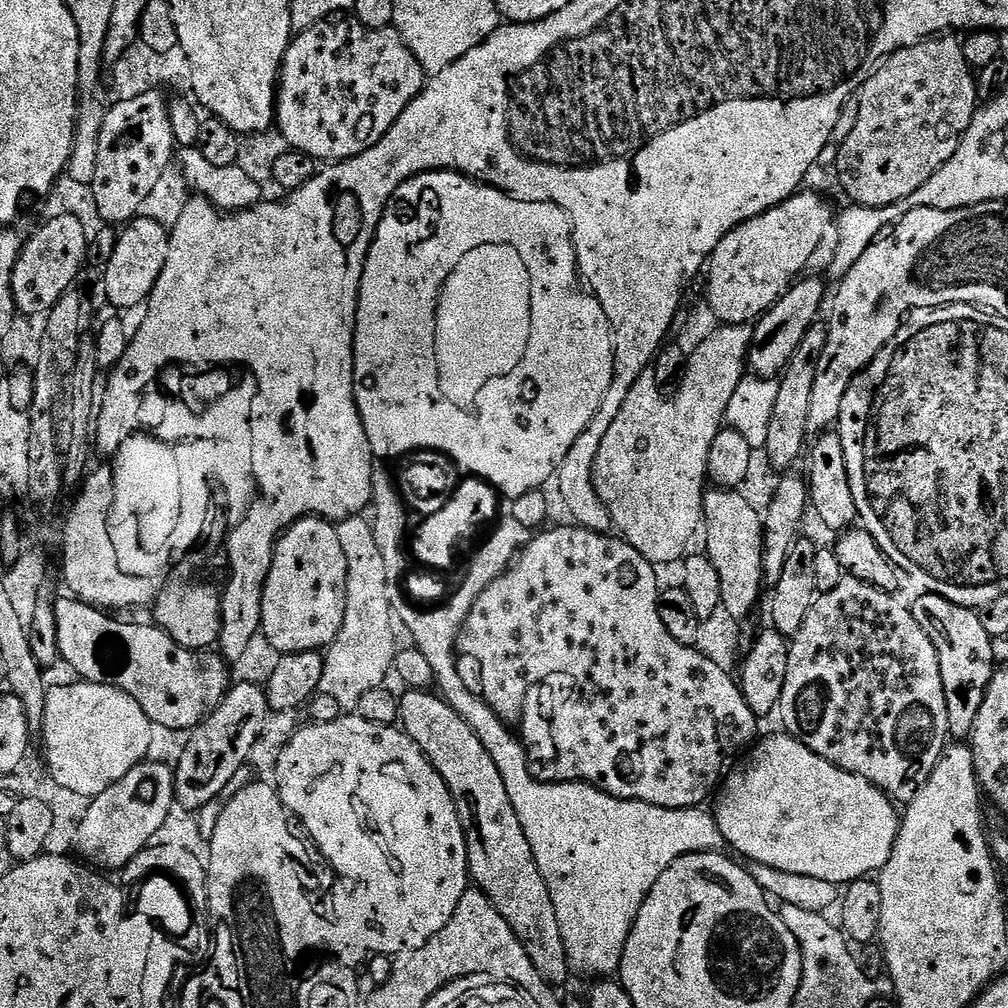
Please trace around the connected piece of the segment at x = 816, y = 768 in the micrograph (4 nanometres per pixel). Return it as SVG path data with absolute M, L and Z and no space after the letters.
M781 734L762 740L727 773L719 789L720 801L714 807L714 815L723 843L729 844L733 853L741 852L736 854L752 864L786 870L786 874L822 878L822 882L837 886L847 886L879 873L890 858L902 821L890 797L866 778L826 762L826 758L814 754L814 750L793 736Z

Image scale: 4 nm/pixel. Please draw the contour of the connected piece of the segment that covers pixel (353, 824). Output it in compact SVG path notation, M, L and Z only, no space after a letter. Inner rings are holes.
M344 714L329 724L309 723L307 727L294 733L289 738L288 745L281 750L280 757L276 760L274 787L279 792L285 809L295 819L297 816L304 823L305 830L312 835L311 843L316 843L320 847L321 854L328 859L329 866L333 868L331 871L336 877L330 891L330 903L332 902L332 912L336 915L335 923L338 928L340 923L341 930L350 939L357 940L368 952L377 952L380 956L403 957L408 947L425 945L426 942L430 942L430 938L437 936L446 927L462 894L470 888L468 843L464 837L464 827L458 818L454 798L438 770L434 770L434 766L424 756L423 750L399 727L375 724L364 720L358 714Z

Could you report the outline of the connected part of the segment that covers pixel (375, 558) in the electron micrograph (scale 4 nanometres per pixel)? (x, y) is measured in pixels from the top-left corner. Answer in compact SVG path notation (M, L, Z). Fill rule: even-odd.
M363 515L351 516L336 524L338 543L346 553L346 614L342 622L342 630L336 635L336 640L327 649L324 659L324 677L321 680L319 691L329 696L331 692L340 692L341 696L358 696L363 698L364 693L381 687L385 683L388 672L393 671L398 643L396 632L392 629L394 613L390 594L387 588L386 565L378 543L375 541L375 532L372 524Z

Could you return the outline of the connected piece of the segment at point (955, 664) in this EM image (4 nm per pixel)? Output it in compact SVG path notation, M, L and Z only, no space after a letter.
M921 593L910 607L912 617L931 638L938 654L939 672L942 674L943 692L948 706L948 733L956 740L967 739L972 733L975 716L985 700L987 686L996 671L993 637L986 634L975 609L958 606L936 593Z

